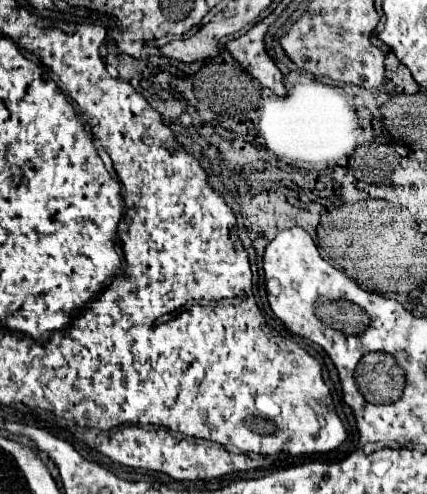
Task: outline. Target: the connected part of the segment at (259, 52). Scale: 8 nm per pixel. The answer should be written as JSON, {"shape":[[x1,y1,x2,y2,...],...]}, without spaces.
{"shape":[[267,16,265,20,257,22,251,32,253,38,243,34,239,38,233,38,225,44,225,50,229,50,229,54,255,78,259,80,265,88,269,88,273,94,277,96,285,96,285,86,283,86,283,76,279,72,279,68,275,66,275,62,267,56,265,46,263,46,263,36,267,32,267,26,275,20,273,16]]}

